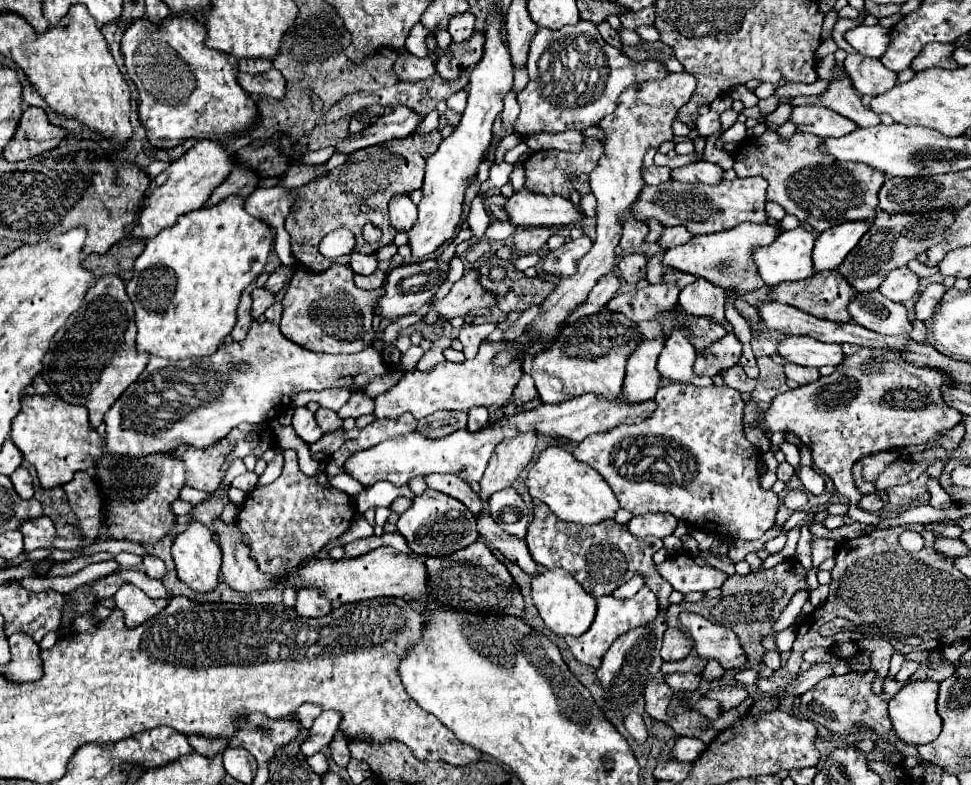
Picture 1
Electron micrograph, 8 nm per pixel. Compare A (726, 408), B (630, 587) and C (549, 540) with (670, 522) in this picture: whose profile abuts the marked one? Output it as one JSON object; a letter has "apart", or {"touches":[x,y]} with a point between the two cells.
{"A":{"touches":[659,513]},"B":"apart","C":{"touches":[643,536]}}

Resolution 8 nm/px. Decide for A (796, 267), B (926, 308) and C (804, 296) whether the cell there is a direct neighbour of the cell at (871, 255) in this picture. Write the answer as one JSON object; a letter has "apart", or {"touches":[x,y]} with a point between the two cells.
{"A":"apart","B":"apart","C":{"touches":[846,280]}}

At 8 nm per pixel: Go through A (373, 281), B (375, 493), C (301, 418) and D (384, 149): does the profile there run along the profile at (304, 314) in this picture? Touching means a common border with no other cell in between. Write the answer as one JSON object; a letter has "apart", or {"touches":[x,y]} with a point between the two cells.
{"A":{"touches":[363,288]},"B":"apart","C":"apart","D":{"touches":[323,270]}}

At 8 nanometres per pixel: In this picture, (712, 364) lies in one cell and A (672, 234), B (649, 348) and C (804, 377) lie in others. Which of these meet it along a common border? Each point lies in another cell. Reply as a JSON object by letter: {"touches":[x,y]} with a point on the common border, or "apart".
{"A":"apart","B":"apart","C":"apart"}

